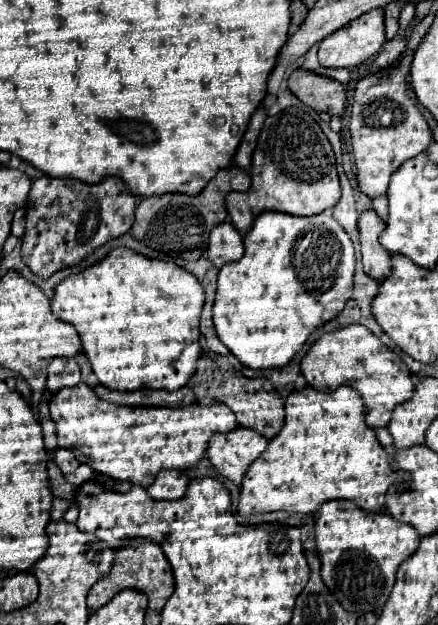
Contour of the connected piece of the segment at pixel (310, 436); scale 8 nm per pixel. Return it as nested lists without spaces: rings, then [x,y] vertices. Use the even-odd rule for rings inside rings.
[[[306,387],[290,393],[280,435],[268,443],[264,455],[250,465],[242,481],[238,513],[294,511],[310,515],[332,499],[354,501],[368,513],[384,511],[386,493],[392,487],[408,491],[412,481],[406,471],[392,467],[392,453],[378,443],[376,433],[364,423],[364,411],[364,399],[352,387],[330,393]]]

